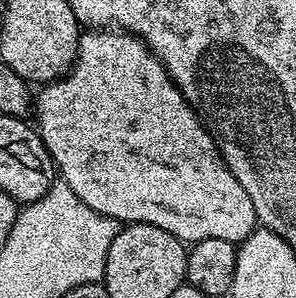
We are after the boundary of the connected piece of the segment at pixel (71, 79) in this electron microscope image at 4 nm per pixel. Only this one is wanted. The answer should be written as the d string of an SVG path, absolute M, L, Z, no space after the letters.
M107 27L84 32L79 38L77 59L72 65L70 73L60 81L53 81L50 85L42 86L38 90L33 101L34 117L38 135L45 143L51 158L55 160L58 176L65 183L69 183L69 187L73 187L77 199L81 199L81 203L85 203L85 207L91 207L102 217L111 217L120 223L161 227L161 231L169 231L169 235L173 235L184 243L194 243L201 239L229 239L241 243L248 235L255 232L257 222L253 211L253 202L250 201L249 195L245 195L245 187L241 187L241 183L237 183L237 179L233 179L233 175L227 170L226 163L219 155L215 138L211 136L211 130L200 120L188 101L183 98L179 88L171 82L171 77L165 71L163 64L155 58L155 54L148 49L141 38L134 37L126 31L112 31Z

